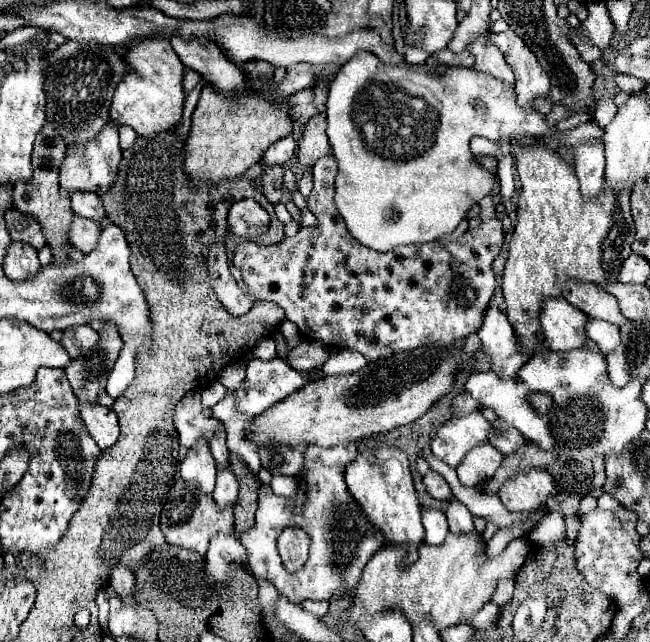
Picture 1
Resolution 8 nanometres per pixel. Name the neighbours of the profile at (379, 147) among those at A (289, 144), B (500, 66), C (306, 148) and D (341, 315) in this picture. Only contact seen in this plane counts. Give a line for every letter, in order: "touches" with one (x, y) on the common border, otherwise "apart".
A: apart
B: touches (493, 77)
C: touches (326, 134)
D: touches (349, 231)

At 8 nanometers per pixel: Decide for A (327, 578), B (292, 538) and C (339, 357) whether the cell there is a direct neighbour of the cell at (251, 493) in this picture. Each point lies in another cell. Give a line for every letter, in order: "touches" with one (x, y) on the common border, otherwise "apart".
A: touches (254, 513)
B: apart
C: apart

